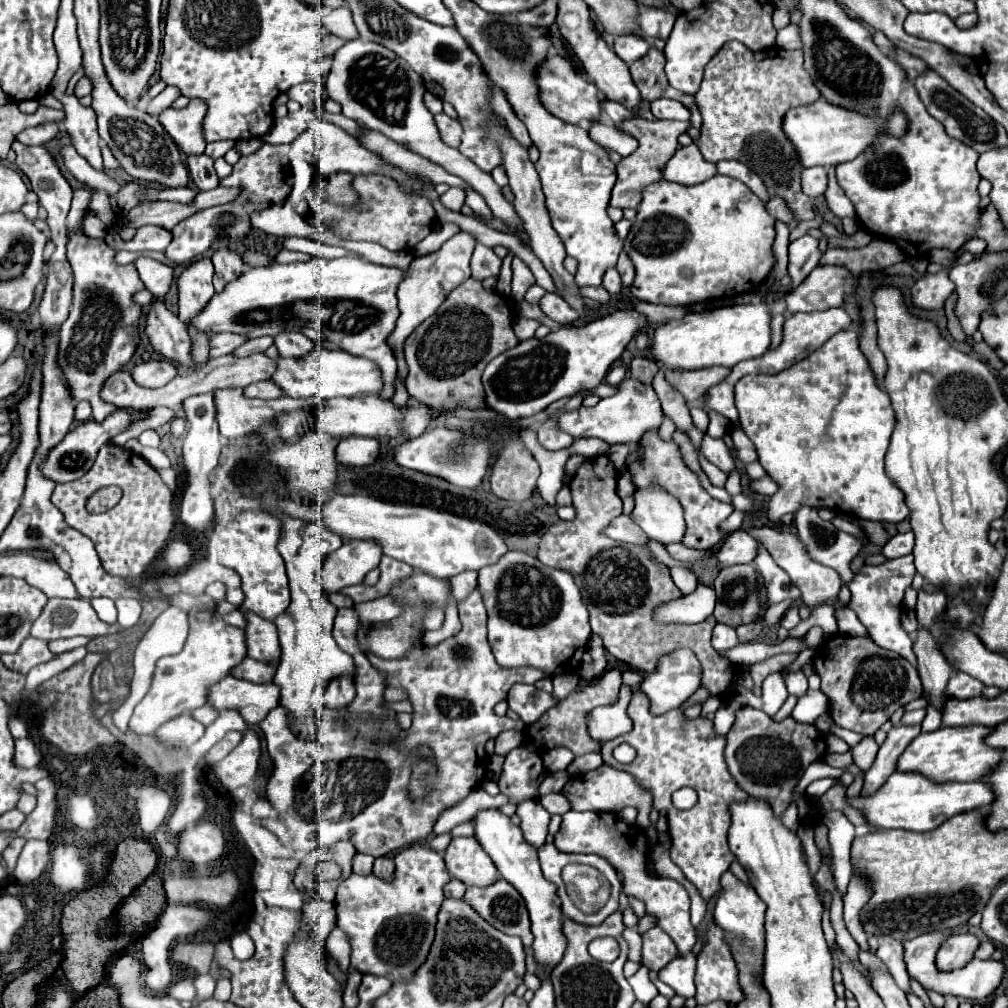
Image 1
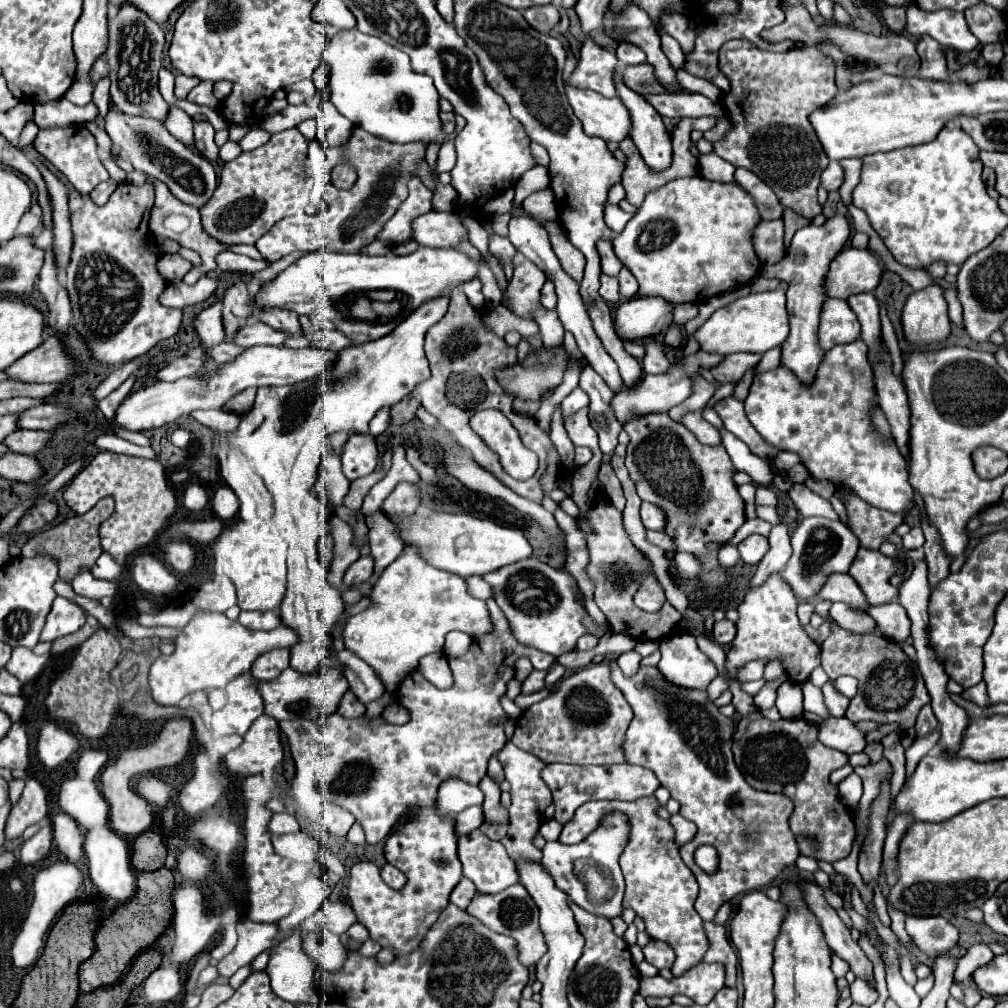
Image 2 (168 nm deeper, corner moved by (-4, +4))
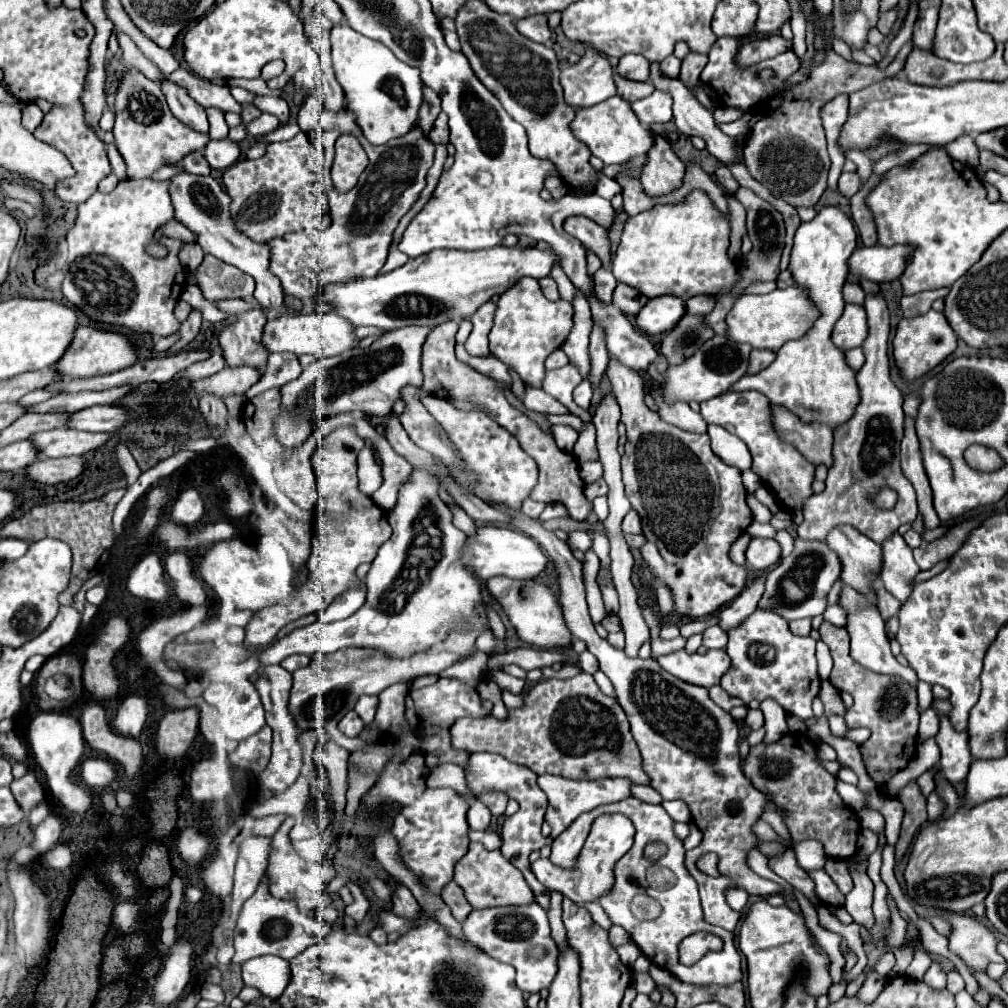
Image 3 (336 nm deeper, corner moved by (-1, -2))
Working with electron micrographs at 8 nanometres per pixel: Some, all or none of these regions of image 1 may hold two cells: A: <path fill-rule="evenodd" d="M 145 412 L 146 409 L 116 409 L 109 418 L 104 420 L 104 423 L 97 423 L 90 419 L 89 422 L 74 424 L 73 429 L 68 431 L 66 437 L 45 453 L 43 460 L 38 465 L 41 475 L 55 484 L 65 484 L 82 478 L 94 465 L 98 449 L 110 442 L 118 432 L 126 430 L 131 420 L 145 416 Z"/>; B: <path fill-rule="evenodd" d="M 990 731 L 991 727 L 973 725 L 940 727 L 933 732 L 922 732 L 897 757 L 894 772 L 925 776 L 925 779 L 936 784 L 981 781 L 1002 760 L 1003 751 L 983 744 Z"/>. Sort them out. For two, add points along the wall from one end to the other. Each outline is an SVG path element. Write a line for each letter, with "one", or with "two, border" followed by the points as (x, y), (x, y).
A: one
B: one

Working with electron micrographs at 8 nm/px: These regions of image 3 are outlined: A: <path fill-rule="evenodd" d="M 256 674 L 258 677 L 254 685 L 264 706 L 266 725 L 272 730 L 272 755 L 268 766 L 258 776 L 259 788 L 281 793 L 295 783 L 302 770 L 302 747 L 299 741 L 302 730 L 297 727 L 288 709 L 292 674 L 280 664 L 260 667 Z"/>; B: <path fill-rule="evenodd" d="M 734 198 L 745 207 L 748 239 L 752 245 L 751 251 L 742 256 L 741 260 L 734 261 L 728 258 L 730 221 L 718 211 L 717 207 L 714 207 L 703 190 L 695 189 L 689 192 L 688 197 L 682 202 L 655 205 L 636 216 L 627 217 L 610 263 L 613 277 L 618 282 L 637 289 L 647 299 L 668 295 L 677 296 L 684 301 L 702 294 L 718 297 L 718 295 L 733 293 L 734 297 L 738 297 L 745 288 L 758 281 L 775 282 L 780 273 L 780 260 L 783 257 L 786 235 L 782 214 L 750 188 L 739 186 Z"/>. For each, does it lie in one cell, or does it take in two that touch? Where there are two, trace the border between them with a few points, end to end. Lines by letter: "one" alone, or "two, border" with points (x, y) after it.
A: one
B: two, border (739, 261), (740, 279), (730, 292)

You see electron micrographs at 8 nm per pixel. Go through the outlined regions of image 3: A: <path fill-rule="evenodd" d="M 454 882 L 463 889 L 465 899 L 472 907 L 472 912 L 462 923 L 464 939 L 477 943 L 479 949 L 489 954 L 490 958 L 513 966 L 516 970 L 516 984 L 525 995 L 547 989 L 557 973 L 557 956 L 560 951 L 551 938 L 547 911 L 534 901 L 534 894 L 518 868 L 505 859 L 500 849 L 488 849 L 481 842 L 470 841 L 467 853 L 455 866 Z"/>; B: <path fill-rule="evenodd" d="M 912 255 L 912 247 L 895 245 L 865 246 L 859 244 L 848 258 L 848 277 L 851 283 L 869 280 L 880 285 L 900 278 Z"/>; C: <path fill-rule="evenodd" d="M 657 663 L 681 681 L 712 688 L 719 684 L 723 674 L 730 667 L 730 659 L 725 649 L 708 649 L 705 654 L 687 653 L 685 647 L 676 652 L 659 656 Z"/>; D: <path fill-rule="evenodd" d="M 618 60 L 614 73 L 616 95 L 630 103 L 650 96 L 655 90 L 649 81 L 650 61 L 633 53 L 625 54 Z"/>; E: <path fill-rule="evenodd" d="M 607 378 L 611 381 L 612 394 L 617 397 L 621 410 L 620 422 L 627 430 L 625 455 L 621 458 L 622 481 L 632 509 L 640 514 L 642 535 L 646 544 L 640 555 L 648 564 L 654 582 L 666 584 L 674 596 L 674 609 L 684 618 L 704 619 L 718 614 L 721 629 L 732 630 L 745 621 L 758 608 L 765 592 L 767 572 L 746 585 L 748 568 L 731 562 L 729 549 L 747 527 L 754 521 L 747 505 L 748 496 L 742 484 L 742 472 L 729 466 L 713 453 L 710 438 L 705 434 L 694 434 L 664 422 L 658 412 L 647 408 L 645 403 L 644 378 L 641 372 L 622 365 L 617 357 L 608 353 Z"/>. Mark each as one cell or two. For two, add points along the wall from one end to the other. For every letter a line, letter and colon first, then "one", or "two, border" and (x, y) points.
A: two, border (533, 901), (527, 904), (498, 905), (472, 909)
B: one
C: one
D: two, border (615, 73), (633, 80), (648, 81)
E: two, border (746, 585), (732, 599), (717, 613)

